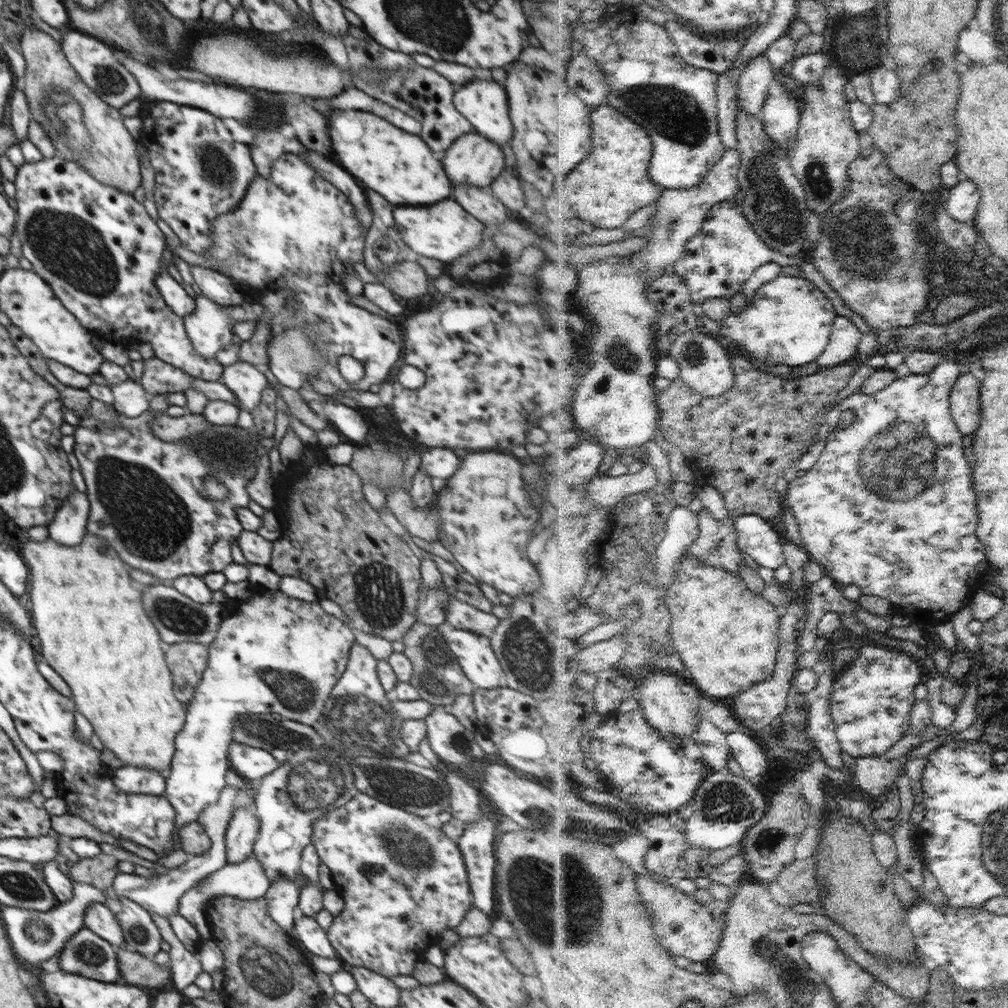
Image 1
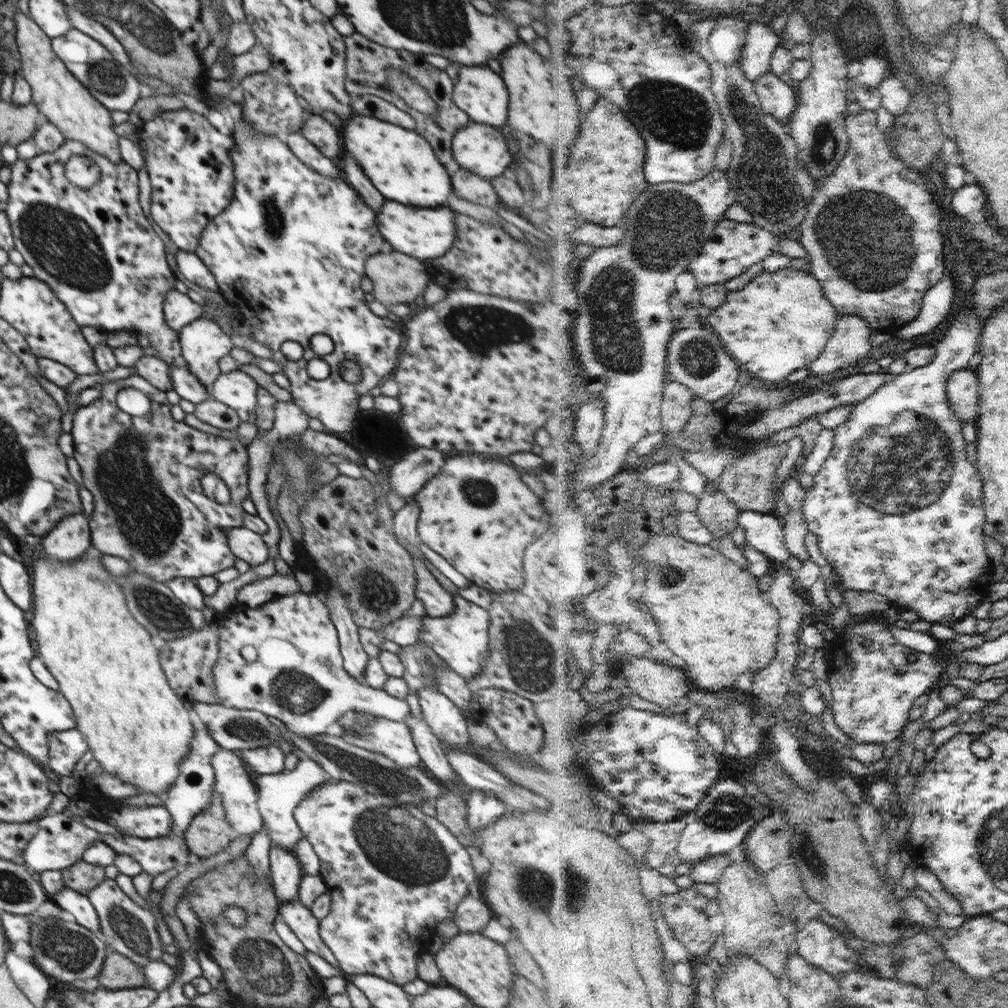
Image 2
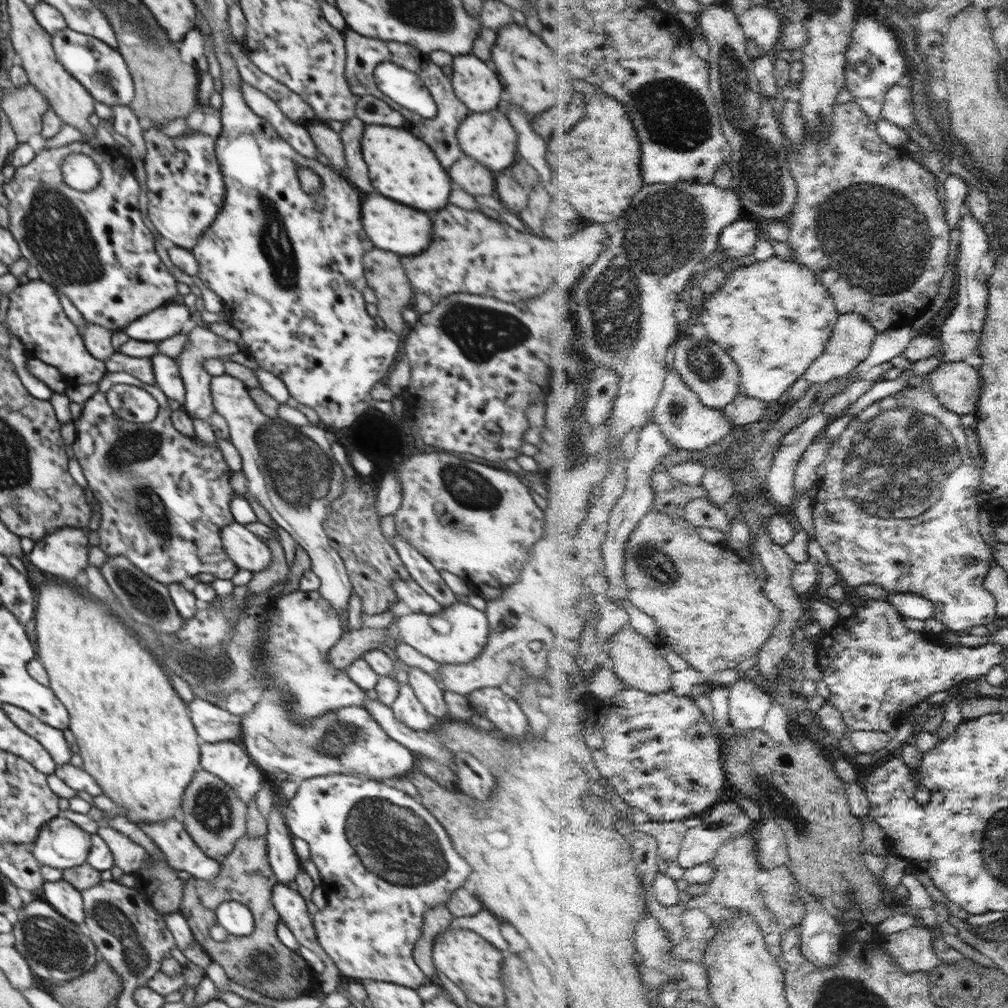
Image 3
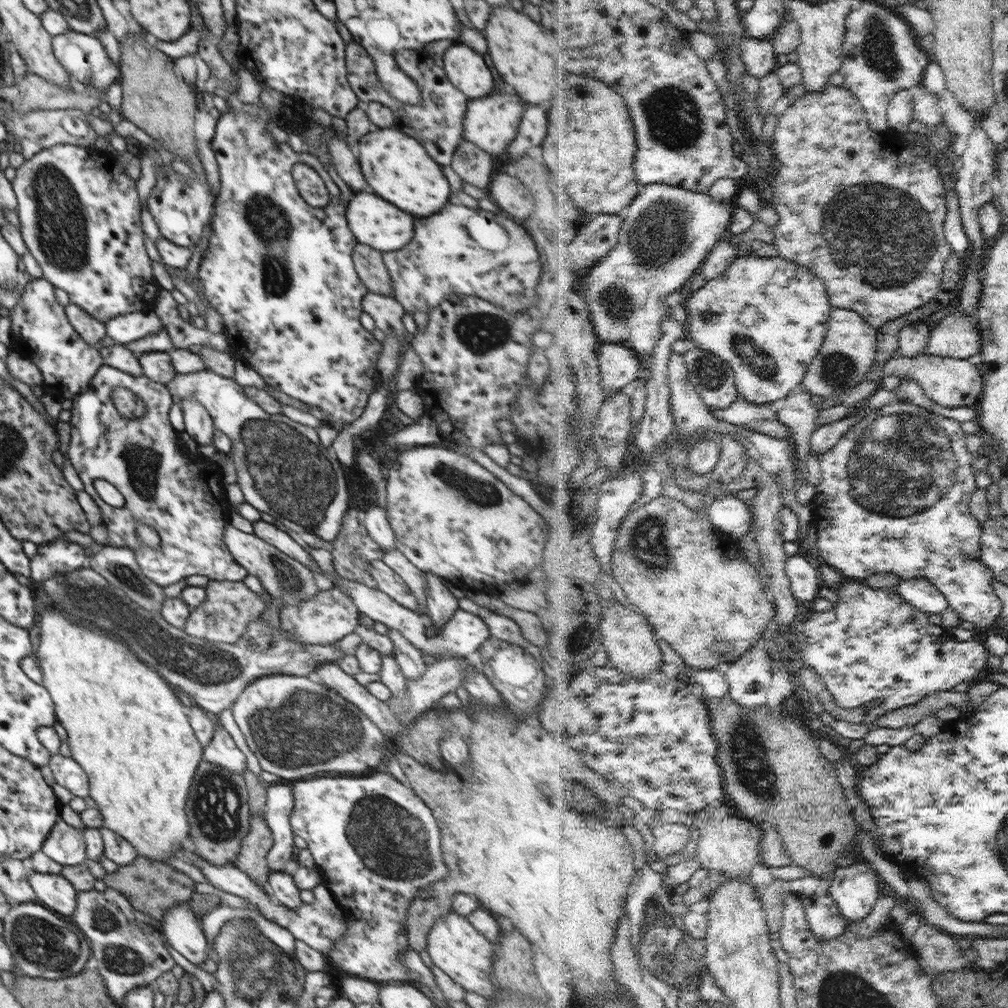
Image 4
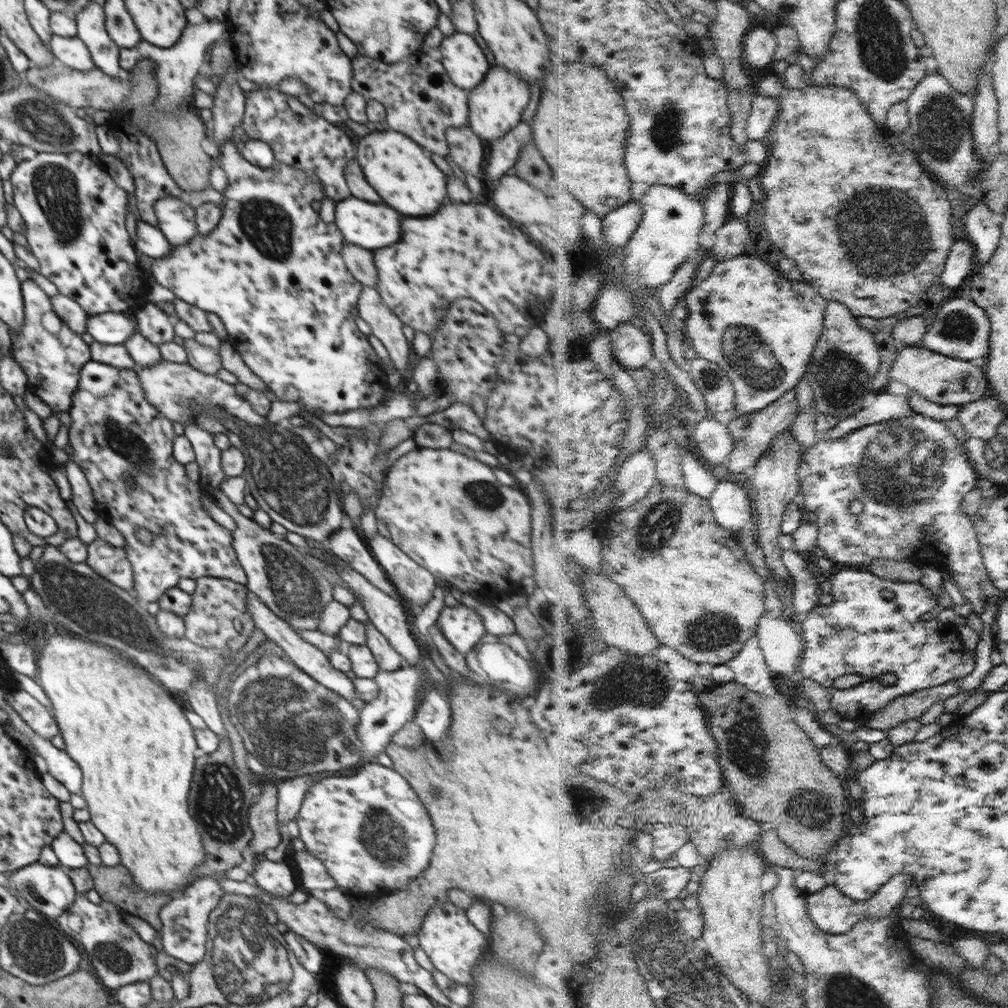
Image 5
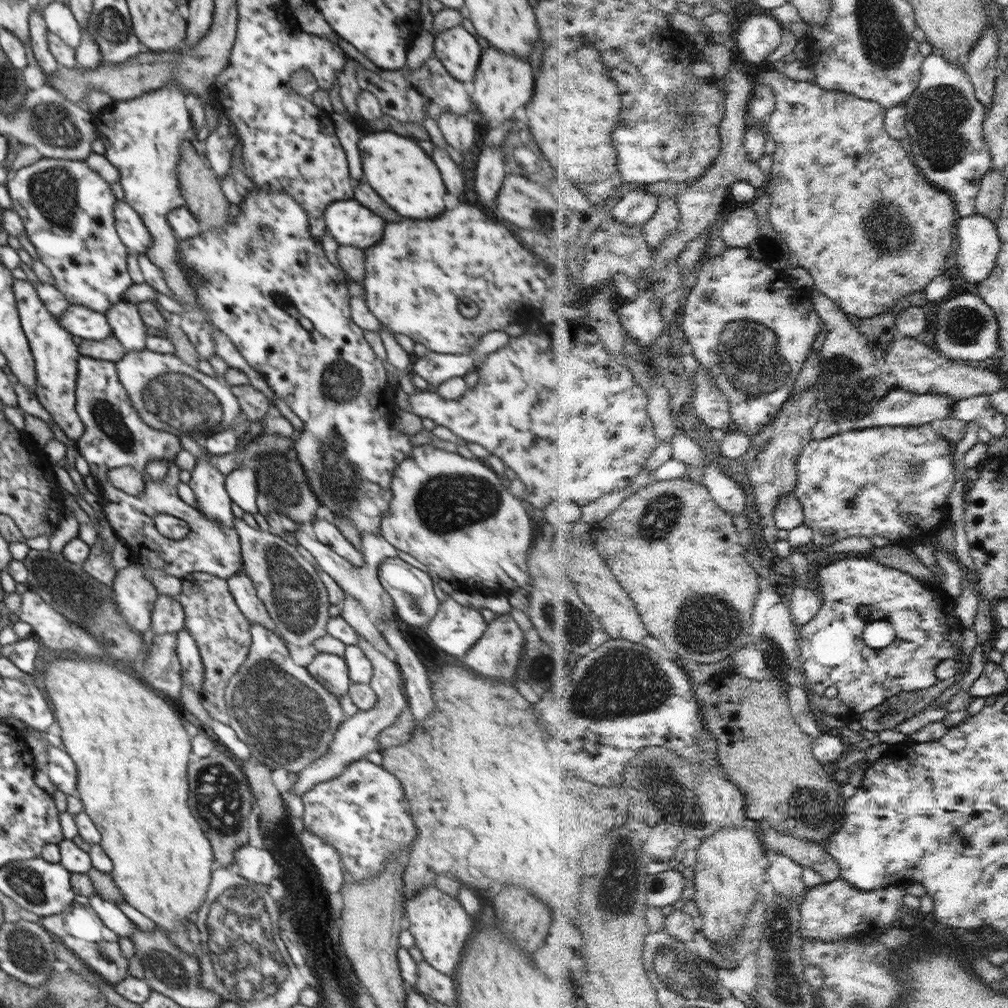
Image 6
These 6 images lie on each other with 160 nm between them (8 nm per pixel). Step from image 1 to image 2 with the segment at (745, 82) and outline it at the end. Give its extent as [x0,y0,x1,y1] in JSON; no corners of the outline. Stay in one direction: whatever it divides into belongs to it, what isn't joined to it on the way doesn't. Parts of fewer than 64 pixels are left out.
[742,17,784,84]

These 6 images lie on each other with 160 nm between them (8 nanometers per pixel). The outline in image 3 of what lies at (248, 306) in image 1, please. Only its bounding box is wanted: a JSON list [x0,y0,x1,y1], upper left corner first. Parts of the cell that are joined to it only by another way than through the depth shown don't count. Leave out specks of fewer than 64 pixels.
[175,325,240,422]

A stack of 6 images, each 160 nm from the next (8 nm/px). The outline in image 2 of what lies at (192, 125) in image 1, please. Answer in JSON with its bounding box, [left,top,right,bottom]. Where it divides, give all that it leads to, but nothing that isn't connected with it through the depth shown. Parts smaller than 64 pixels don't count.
[139,109,235,253]

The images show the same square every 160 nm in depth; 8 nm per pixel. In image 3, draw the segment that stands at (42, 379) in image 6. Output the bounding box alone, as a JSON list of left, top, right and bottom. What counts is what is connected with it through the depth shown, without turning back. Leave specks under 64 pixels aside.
[6,279,107,384]

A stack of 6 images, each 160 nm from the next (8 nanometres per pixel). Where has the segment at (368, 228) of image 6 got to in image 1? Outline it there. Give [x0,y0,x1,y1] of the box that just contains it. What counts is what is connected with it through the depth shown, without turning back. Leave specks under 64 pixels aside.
[394,200,488,263]

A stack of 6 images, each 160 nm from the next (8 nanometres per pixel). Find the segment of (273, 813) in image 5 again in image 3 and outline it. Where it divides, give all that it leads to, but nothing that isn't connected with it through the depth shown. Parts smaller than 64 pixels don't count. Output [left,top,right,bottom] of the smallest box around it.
[177,838,312,1000]

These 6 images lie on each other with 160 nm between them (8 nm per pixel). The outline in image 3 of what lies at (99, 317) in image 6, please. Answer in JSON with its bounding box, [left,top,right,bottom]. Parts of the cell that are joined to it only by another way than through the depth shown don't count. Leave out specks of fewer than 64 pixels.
[124,302,190,343]

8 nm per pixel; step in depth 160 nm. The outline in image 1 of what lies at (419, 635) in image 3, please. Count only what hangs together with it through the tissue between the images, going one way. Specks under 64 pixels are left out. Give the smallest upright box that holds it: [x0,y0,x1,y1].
[441,629,504,689]

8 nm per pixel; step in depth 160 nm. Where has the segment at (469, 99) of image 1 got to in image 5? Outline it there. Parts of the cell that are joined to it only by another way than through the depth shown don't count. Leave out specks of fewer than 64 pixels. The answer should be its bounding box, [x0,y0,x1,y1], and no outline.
[439,32,489,92]

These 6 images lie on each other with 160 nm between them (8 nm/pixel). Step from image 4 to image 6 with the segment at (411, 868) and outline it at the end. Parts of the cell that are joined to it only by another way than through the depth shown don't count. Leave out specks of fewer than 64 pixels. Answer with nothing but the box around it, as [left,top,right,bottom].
[301,758,417,882]

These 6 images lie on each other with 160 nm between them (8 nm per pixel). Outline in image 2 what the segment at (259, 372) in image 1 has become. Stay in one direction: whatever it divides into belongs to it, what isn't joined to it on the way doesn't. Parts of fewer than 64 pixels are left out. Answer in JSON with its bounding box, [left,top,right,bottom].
[212,370,259,424]

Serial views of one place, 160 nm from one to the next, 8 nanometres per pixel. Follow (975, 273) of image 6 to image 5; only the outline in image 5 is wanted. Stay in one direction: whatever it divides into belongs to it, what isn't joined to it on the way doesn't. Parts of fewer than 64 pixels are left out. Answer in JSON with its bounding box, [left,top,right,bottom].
[966,202,1001,266]

